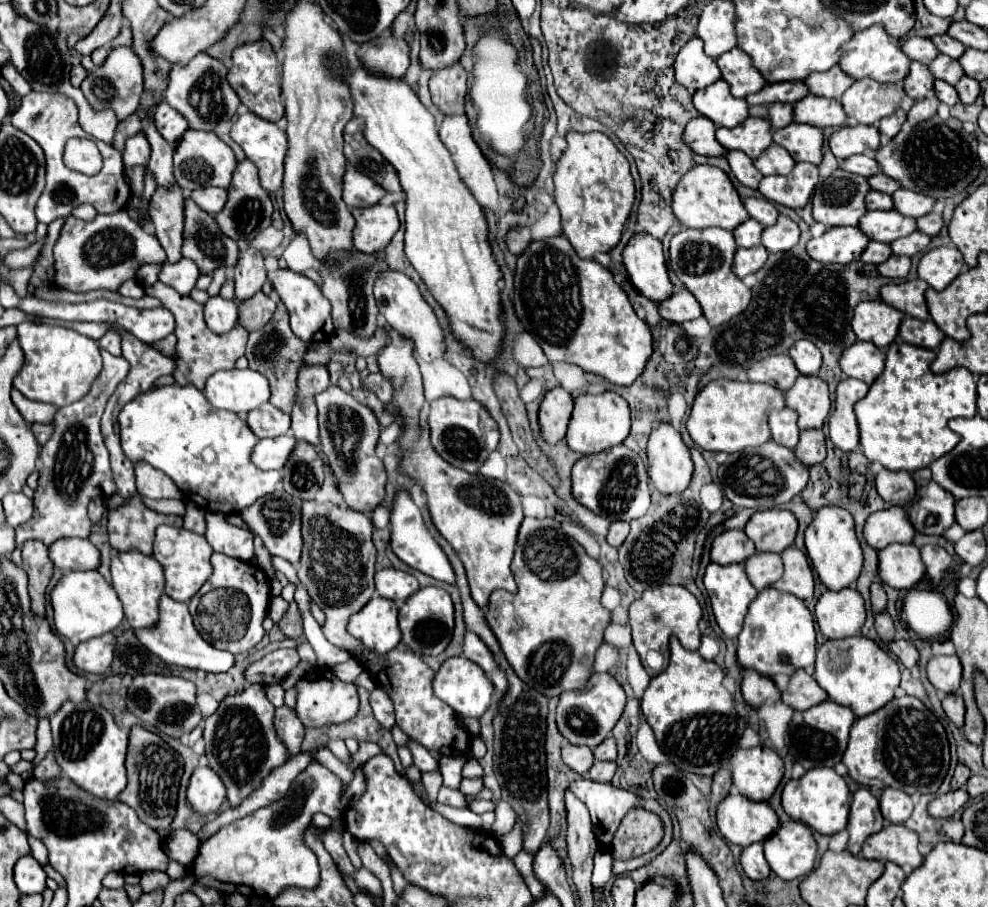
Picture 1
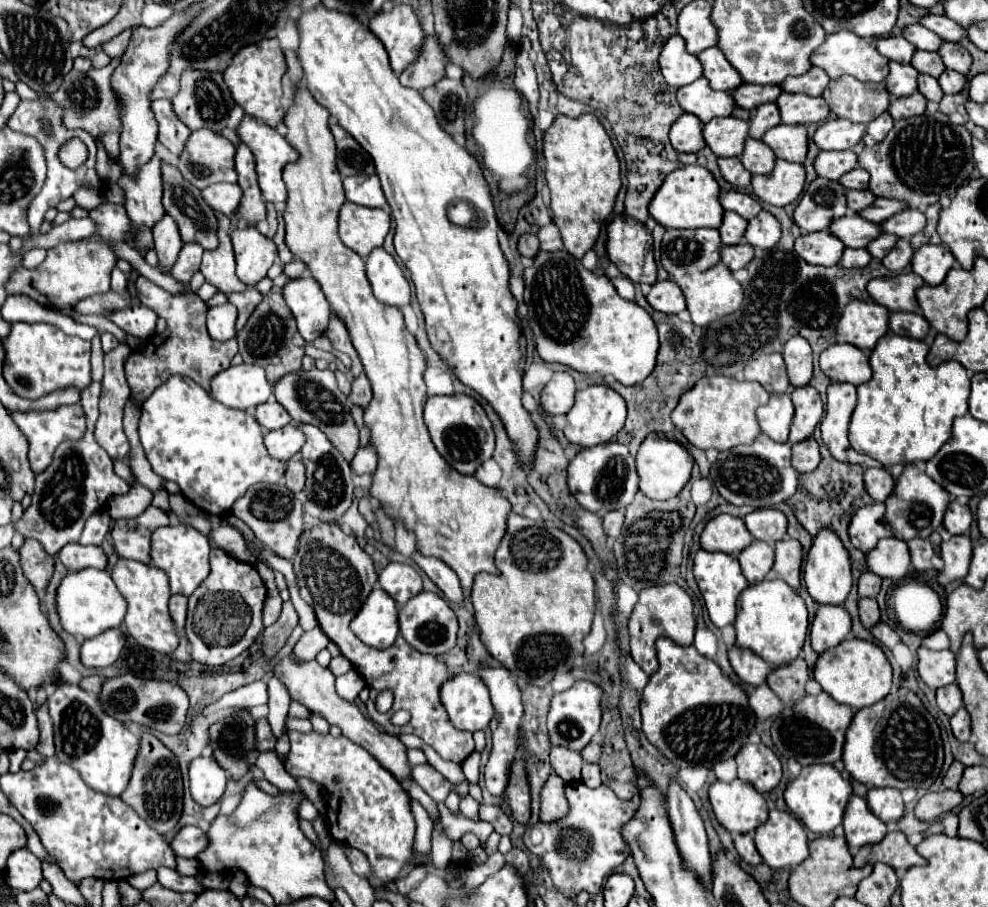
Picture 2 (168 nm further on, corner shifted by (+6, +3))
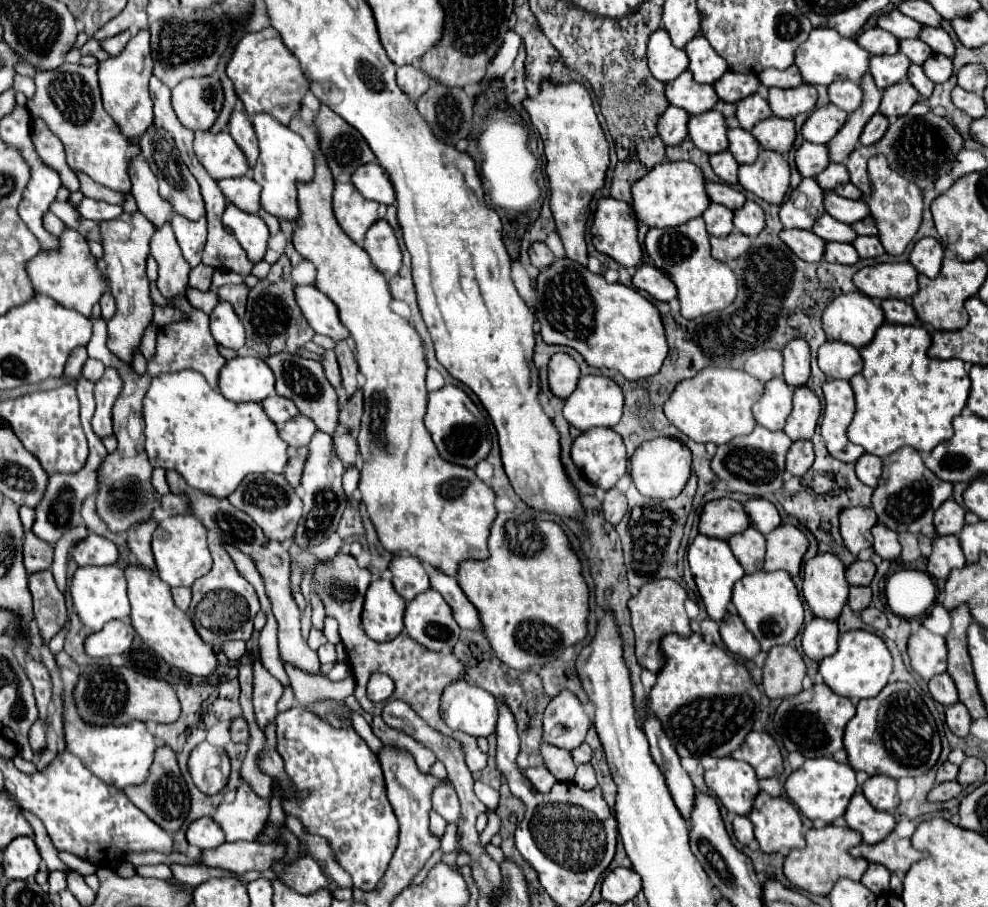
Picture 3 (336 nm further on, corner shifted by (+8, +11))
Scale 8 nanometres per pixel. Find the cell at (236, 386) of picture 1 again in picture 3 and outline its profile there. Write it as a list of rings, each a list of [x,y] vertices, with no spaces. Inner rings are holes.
[[[235,357],[219,373],[219,389],[229,401],[261,403],[273,393],[273,371],[259,357]]]

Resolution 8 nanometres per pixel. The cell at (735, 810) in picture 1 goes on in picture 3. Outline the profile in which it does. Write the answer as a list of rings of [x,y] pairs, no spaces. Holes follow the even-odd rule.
[[[731,757],[717,759],[717,767],[705,771],[705,785],[735,815],[749,815],[755,795],[761,791],[755,771]]]

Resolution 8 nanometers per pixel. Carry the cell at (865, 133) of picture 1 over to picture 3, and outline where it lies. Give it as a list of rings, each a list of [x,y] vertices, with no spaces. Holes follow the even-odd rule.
[[[827,105],[827,107],[815,109],[809,115],[801,133],[811,143],[829,143],[839,133],[839,129],[843,127],[845,121],[847,121],[845,111],[841,111],[835,105]]]

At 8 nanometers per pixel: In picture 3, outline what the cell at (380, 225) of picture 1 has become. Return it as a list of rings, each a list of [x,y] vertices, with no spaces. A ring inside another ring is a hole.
[[[335,183],[333,211],[341,229],[359,245],[367,229],[379,221],[379,203],[367,201],[351,183]]]

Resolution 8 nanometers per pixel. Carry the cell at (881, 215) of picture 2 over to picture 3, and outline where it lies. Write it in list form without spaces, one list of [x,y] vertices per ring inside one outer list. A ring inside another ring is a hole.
[[[833,191],[827,193],[827,197],[825,197],[825,209],[831,217],[835,217],[843,223],[849,223],[849,225],[871,215],[871,211],[867,211],[867,203],[863,203],[863,199],[857,199],[857,201],[843,199]]]

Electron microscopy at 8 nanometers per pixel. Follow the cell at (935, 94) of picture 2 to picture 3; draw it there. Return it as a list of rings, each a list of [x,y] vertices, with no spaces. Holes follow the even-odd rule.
[[[911,65],[909,67],[909,81],[911,81],[911,85],[923,95],[923,97],[929,97],[931,93],[933,93],[933,81],[925,75],[925,71],[923,71],[923,67],[919,67],[919,65]]]

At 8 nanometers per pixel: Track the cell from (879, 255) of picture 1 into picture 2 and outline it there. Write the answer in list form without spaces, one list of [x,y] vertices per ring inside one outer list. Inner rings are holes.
[[[845,249],[841,257],[841,267],[865,267],[871,261],[871,255],[865,249]]]

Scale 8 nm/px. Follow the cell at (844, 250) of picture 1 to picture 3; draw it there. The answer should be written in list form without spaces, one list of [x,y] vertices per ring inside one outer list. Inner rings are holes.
[[[785,229],[779,235],[791,249],[793,253],[809,263],[819,263],[823,261],[823,251],[825,251],[825,243],[823,239],[817,239],[817,235],[813,231],[807,229]]]

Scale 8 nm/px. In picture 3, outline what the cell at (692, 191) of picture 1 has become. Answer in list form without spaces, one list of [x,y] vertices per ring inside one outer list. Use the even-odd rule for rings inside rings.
[[[665,161],[659,163],[649,175],[645,175],[643,179],[639,179],[633,185],[633,209],[637,219],[641,219],[645,225],[649,227],[675,227],[681,225],[685,221],[691,221],[695,217],[701,217],[703,211],[711,205],[711,201],[707,199],[707,191],[703,191],[705,187],[705,177],[701,173],[701,169],[695,163],[689,161]]]

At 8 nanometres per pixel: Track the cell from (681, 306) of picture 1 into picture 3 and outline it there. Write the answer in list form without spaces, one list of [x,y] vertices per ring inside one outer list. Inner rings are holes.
[[[641,265],[633,275],[633,285],[645,293],[649,293],[657,301],[673,301],[677,299],[677,287],[671,283],[671,277],[663,275],[655,265]]]

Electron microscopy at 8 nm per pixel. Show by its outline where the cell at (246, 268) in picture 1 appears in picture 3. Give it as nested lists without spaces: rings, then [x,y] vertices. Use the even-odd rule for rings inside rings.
[[[229,205],[223,213],[223,225],[235,235],[239,245],[245,249],[247,257],[257,263],[267,253],[269,229],[259,215],[239,211],[235,205]]]

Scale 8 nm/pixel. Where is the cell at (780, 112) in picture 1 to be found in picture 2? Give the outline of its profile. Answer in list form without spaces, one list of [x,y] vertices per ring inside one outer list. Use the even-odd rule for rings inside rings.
[[[763,103],[755,109],[755,115],[749,121],[749,137],[761,139],[763,133],[779,125],[779,109],[775,103]]]

